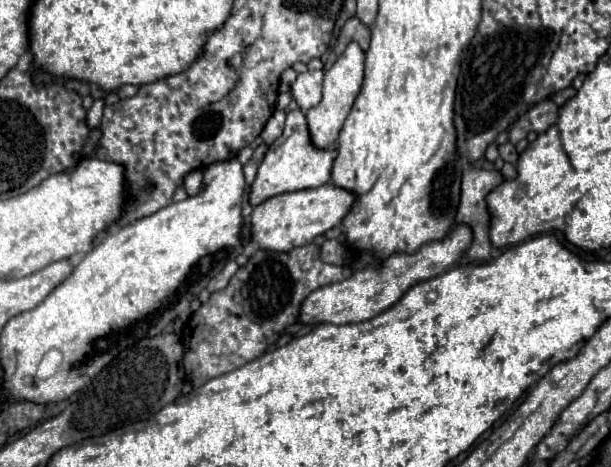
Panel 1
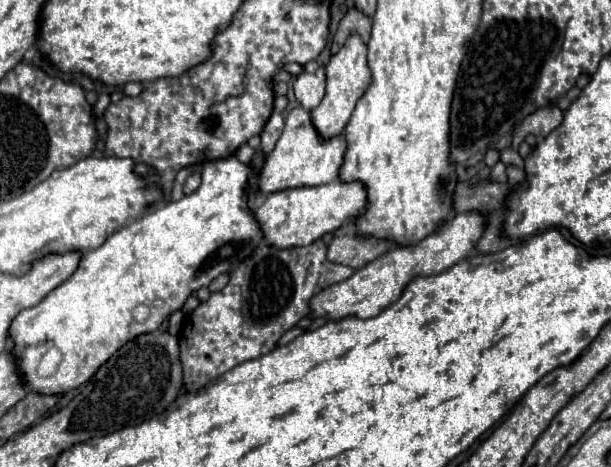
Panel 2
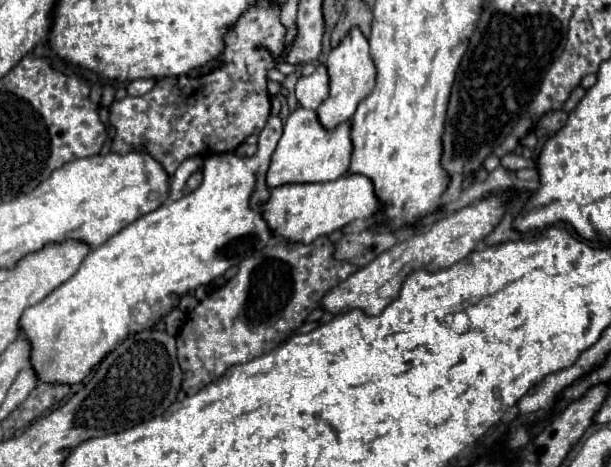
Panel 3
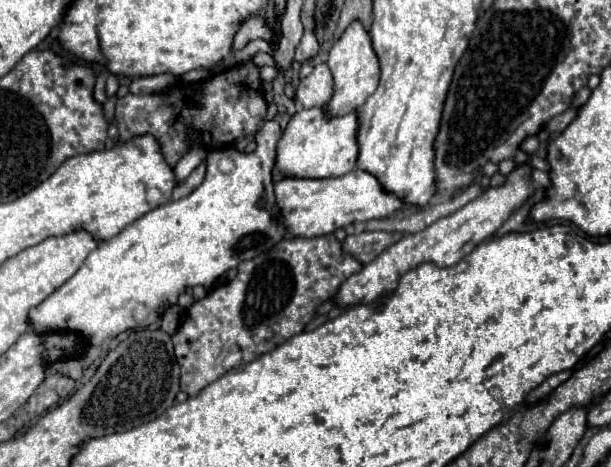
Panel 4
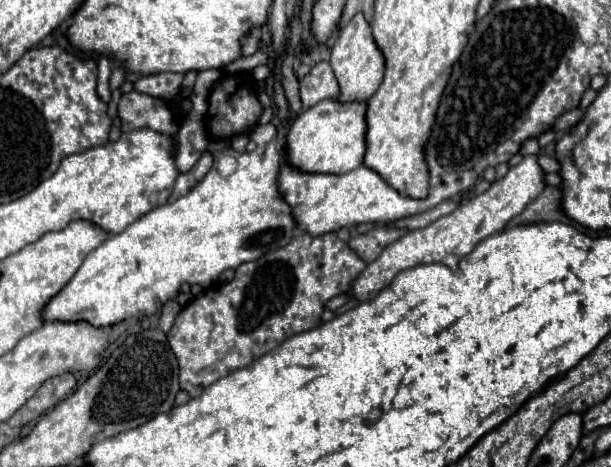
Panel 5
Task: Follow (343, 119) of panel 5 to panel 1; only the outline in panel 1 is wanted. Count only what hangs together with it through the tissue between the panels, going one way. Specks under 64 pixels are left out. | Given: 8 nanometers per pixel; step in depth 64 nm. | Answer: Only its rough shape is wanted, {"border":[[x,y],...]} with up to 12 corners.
{"border":[[300,108],[268,148],[250,192],[270,196],[332,180],[336,150],[312,144]]}

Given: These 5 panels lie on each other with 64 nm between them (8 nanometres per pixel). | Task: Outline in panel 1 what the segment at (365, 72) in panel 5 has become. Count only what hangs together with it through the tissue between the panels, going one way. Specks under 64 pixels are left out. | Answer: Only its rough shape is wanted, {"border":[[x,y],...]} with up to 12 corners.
{"border":[[364,50],[324,72],[324,98],[306,112],[316,148],[334,148],[364,82]]}

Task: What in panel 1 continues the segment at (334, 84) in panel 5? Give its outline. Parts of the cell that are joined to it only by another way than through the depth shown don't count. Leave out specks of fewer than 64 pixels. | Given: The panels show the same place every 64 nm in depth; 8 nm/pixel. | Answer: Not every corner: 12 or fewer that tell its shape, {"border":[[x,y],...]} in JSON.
{"border":[[324,70],[298,74],[290,92],[304,112],[322,100]]}

